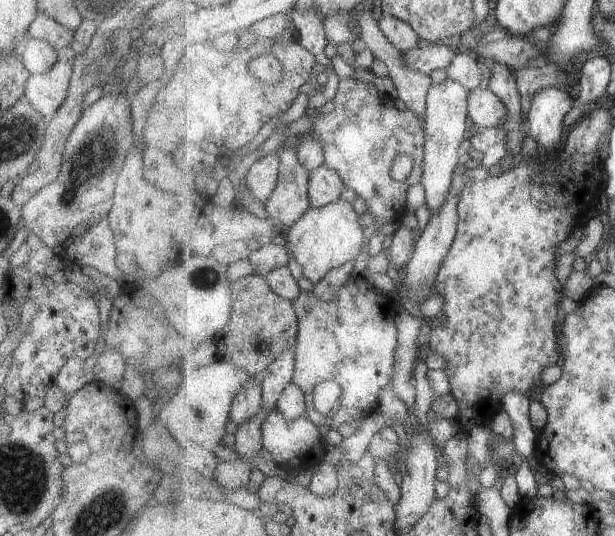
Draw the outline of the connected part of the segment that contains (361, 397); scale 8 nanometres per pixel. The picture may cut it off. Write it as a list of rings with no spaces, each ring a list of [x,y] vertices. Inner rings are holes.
[[[367,276],[349,280],[341,286],[335,294],[335,300],[327,302],[314,291],[303,290],[298,298],[294,299],[294,308],[301,314],[300,336],[296,348],[297,365],[293,374],[293,383],[297,384],[306,393],[309,404],[308,416],[323,429],[336,429],[349,420],[362,420],[378,409],[378,401],[382,391],[393,383],[395,370],[398,366],[399,328],[398,316],[401,312],[396,295],[384,295],[377,289]],[[326,382],[335,382],[344,392],[344,404],[338,416],[323,415],[316,406],[315,392]]]

